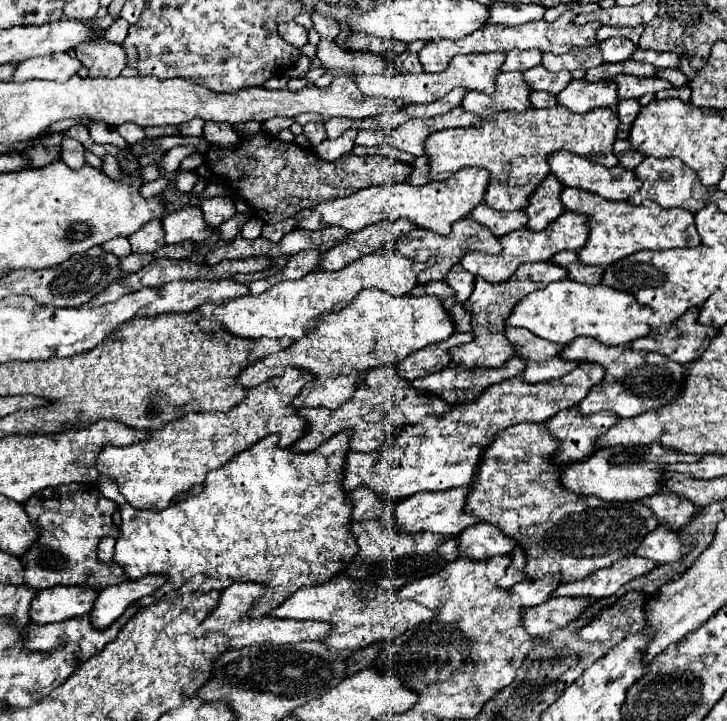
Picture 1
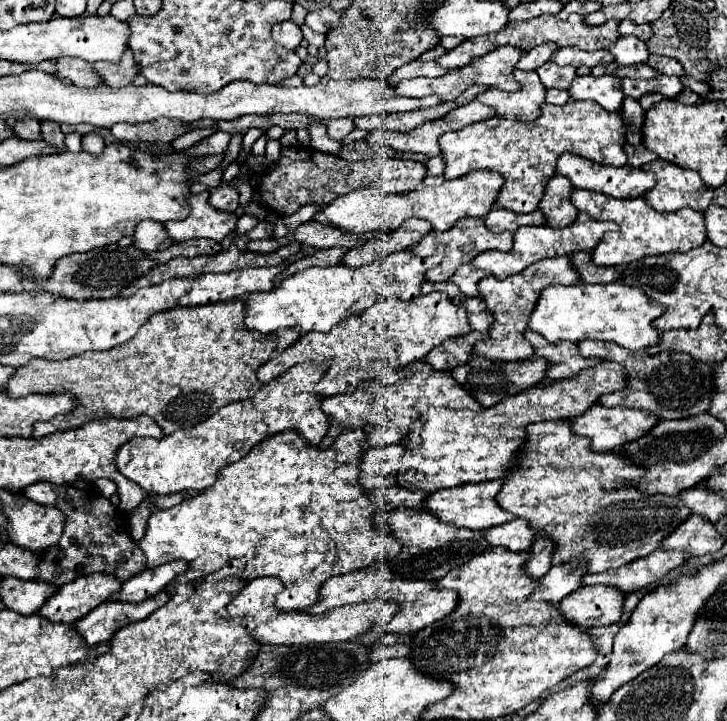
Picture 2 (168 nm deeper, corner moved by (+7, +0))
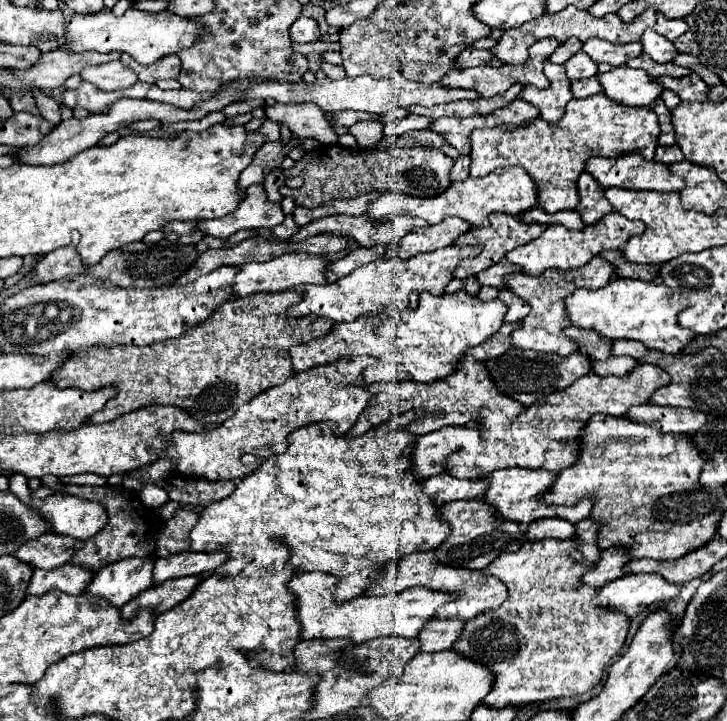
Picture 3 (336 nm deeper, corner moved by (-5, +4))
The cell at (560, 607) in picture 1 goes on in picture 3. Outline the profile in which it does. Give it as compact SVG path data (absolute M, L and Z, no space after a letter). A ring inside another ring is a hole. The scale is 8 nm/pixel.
M656 573L626 575L598 589L598 599L604 605L620 609L630 619L656 603L674 601L678 599L678 595L680 595L680 585L672 585Z

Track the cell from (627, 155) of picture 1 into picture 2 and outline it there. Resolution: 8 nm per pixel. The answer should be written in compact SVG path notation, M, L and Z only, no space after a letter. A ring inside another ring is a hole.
M626 145L624 147L624 153L628 157L628 165L632 165L632 167L642 167L644 163L650 163L650 161L656 159L656 155L652 155L642 145Z

